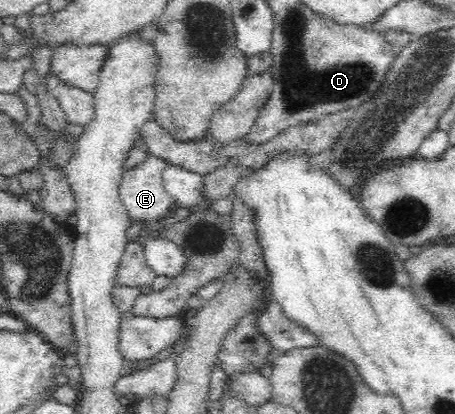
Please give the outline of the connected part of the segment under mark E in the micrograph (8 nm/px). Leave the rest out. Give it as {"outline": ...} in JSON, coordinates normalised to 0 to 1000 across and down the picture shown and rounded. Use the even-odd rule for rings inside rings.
{"outline":[[[325,372],[299,403],[273,413],[262,478],[279,522],[299,534],[343,534],[380,505],[380,476],[365,461],[358,408],[365,389]]]}

